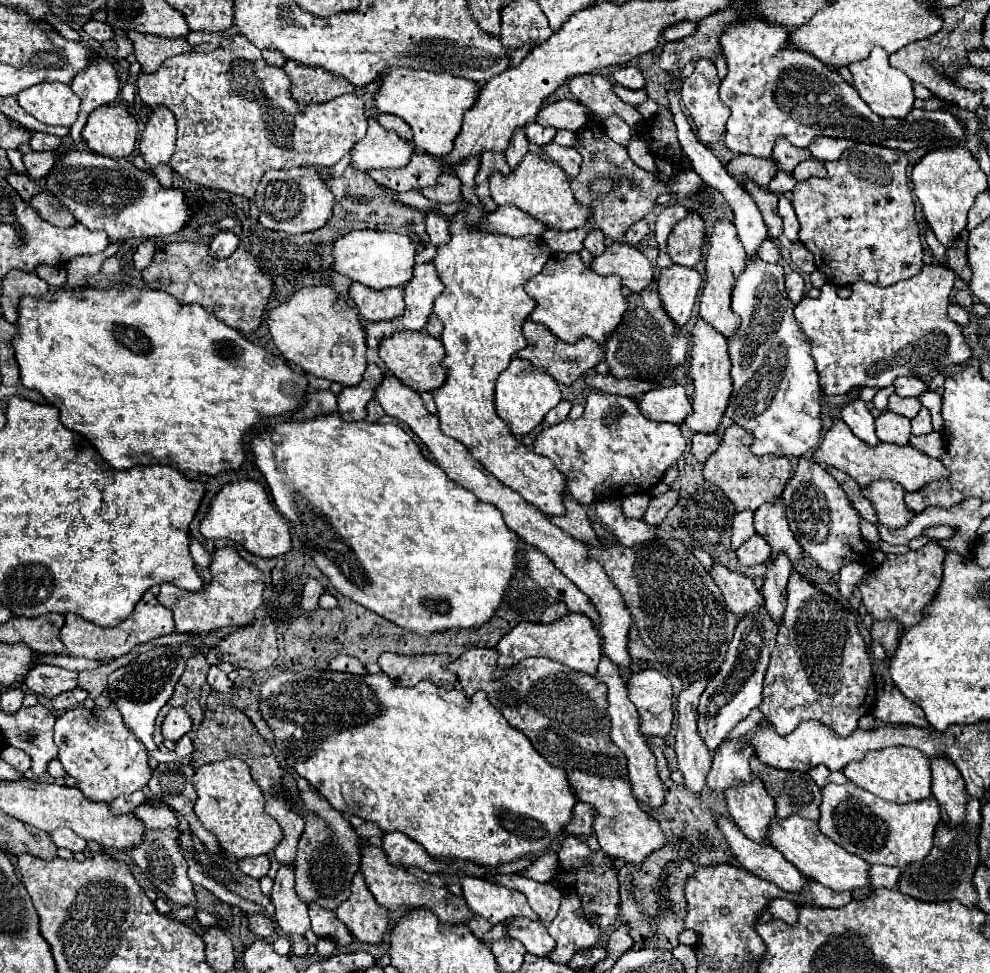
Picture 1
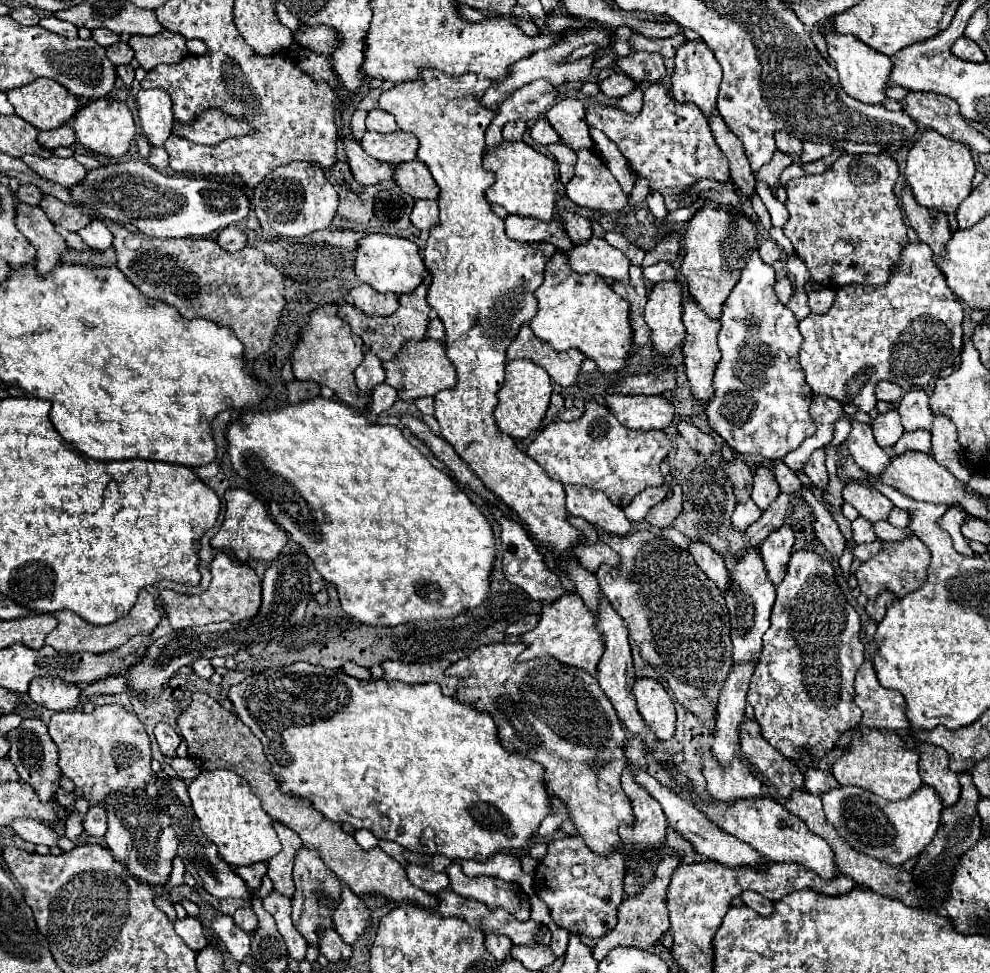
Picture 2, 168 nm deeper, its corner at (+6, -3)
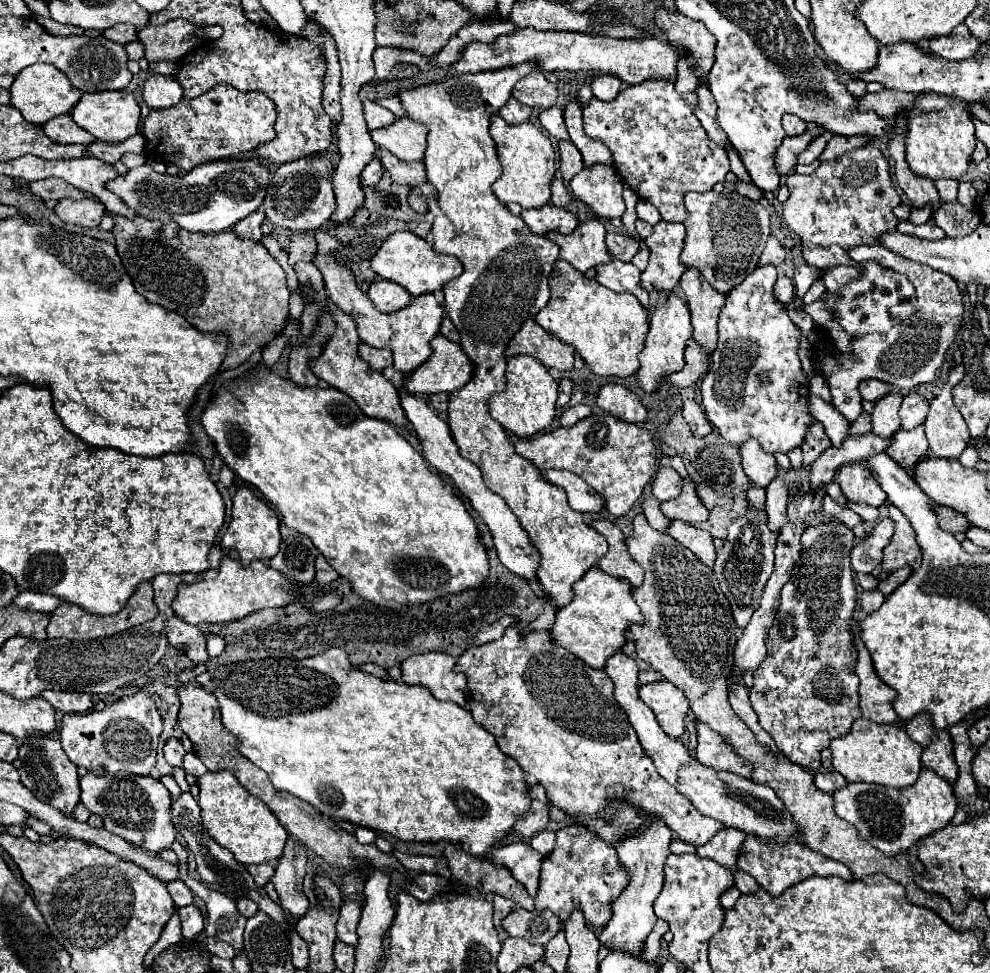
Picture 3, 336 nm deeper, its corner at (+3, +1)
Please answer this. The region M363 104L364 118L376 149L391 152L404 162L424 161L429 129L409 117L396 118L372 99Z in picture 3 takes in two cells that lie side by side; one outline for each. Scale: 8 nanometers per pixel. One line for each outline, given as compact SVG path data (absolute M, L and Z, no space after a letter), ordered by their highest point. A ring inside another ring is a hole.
M365 99L362 104L368 130L372 131L378 128L386 128L395 122L396 117L393 112L386 107L379 106L373 99Z
M409 117L396 118L386 128L370 131L376 149L391 152L404 162L424 161L429 129Z

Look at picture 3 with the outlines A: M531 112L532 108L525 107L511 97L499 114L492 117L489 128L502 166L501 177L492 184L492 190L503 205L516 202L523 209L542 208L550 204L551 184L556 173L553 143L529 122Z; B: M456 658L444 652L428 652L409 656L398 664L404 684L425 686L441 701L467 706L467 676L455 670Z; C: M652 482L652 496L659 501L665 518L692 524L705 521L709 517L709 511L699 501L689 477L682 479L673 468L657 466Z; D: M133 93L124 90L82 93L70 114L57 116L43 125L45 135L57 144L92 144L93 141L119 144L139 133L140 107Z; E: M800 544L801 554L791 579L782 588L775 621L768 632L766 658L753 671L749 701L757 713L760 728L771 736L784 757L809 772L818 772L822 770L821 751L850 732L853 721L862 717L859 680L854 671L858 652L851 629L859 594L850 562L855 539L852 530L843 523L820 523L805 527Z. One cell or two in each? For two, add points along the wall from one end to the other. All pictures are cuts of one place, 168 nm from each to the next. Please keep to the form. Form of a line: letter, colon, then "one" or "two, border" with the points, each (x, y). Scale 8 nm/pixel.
A: two, border (497, 115), (513, 125), (528, 121)
B: one
C: two, border (682, 479), (679, 493), (674, 498), (660, 503)
D: two, border (70, 114), (72, 119), (84, 128), (94, 140)
E: one

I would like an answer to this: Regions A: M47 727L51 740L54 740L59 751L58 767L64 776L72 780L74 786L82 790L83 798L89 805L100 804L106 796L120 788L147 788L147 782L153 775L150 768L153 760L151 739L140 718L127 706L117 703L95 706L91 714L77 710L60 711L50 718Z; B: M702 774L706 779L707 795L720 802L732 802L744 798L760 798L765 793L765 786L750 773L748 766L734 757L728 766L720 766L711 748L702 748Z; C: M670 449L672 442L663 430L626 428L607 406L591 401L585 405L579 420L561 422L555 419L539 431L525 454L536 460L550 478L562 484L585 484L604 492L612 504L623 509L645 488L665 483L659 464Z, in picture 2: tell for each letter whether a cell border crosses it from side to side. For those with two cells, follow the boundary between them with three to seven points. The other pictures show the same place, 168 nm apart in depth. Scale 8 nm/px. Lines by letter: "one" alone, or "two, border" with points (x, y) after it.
A: one
B: one
C: one

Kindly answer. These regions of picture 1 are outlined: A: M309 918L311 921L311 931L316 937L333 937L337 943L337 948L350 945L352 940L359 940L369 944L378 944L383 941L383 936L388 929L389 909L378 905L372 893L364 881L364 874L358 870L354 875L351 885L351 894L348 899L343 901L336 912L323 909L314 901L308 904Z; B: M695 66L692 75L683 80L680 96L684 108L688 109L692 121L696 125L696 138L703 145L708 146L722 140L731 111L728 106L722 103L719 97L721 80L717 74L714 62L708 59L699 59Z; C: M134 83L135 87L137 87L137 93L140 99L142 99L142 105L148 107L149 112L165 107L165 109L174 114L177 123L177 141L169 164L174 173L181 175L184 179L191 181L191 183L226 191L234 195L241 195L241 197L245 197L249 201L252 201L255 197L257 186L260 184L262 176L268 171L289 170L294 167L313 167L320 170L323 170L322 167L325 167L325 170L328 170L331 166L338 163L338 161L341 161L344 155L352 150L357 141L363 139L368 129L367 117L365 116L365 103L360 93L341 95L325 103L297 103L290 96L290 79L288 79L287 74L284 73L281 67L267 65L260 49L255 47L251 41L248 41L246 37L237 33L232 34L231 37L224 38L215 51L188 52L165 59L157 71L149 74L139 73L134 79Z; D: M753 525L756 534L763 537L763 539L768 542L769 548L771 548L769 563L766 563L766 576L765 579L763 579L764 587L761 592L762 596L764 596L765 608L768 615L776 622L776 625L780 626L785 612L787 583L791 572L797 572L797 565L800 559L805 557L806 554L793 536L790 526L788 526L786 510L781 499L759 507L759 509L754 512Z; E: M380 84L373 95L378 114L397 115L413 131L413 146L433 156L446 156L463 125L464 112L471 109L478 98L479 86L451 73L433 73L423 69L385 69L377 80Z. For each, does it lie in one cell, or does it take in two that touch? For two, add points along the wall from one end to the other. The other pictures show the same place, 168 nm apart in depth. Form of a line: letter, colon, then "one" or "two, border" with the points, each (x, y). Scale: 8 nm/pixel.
A: two, border (336, 912), (337, 918), (354, 938)
B: one
C: one
D: two, border (769, 562), (783, 552), (789, 559), (791, 571)
E: one

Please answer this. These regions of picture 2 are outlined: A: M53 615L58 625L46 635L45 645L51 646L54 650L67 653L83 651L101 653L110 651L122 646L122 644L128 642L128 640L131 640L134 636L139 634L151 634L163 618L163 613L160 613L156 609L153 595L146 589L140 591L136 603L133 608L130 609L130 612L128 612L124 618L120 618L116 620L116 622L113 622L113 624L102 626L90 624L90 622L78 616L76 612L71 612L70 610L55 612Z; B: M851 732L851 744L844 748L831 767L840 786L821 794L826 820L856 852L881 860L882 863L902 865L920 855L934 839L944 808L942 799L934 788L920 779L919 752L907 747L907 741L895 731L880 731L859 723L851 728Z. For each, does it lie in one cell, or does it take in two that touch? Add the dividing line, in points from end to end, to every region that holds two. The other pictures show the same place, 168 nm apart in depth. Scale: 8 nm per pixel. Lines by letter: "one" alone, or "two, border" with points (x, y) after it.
A: one
B: two, border (923, 783), (907, 797), (896, 800), (888, 800), (858, 785), (848, 784), (840, 786)

